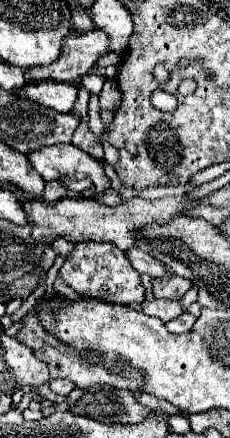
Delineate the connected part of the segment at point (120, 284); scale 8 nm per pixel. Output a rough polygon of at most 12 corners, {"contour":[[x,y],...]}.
{"contour":[[74,243],[58,277],[104,303],[144,301],[140,275],[110,243]]}

